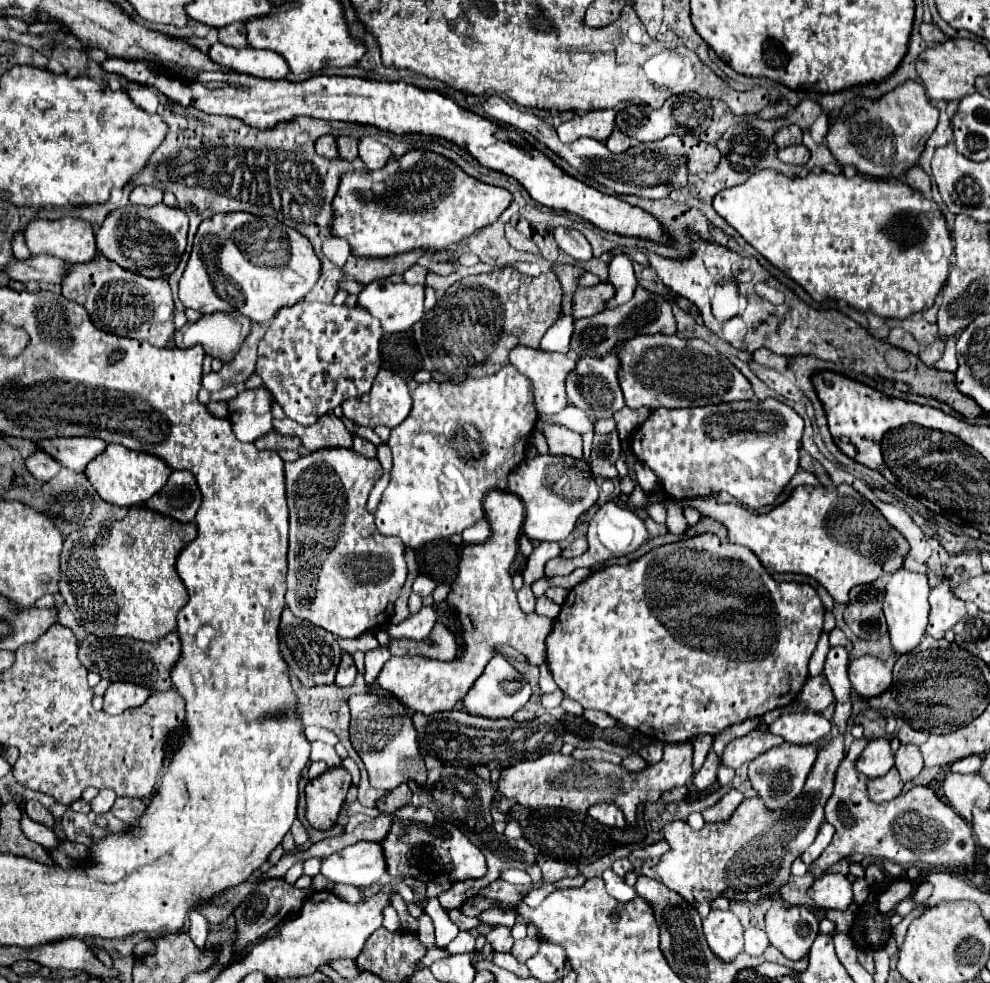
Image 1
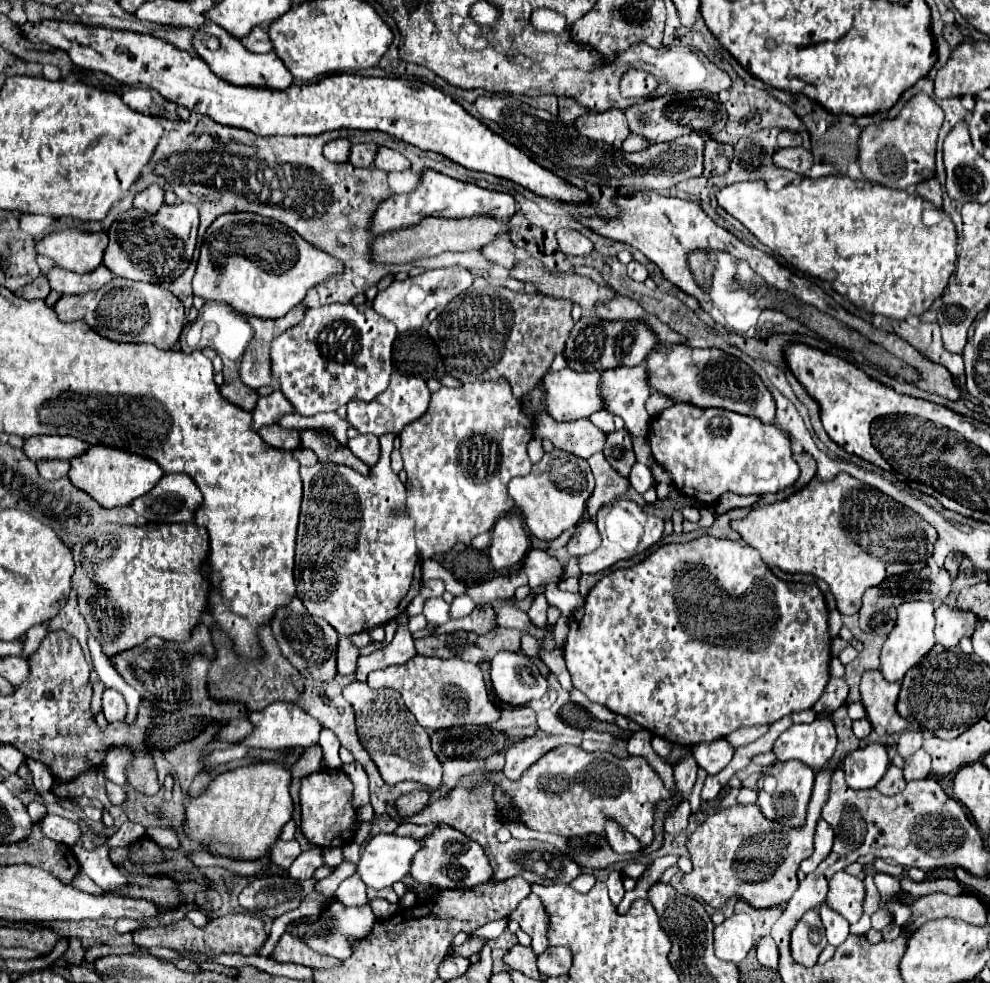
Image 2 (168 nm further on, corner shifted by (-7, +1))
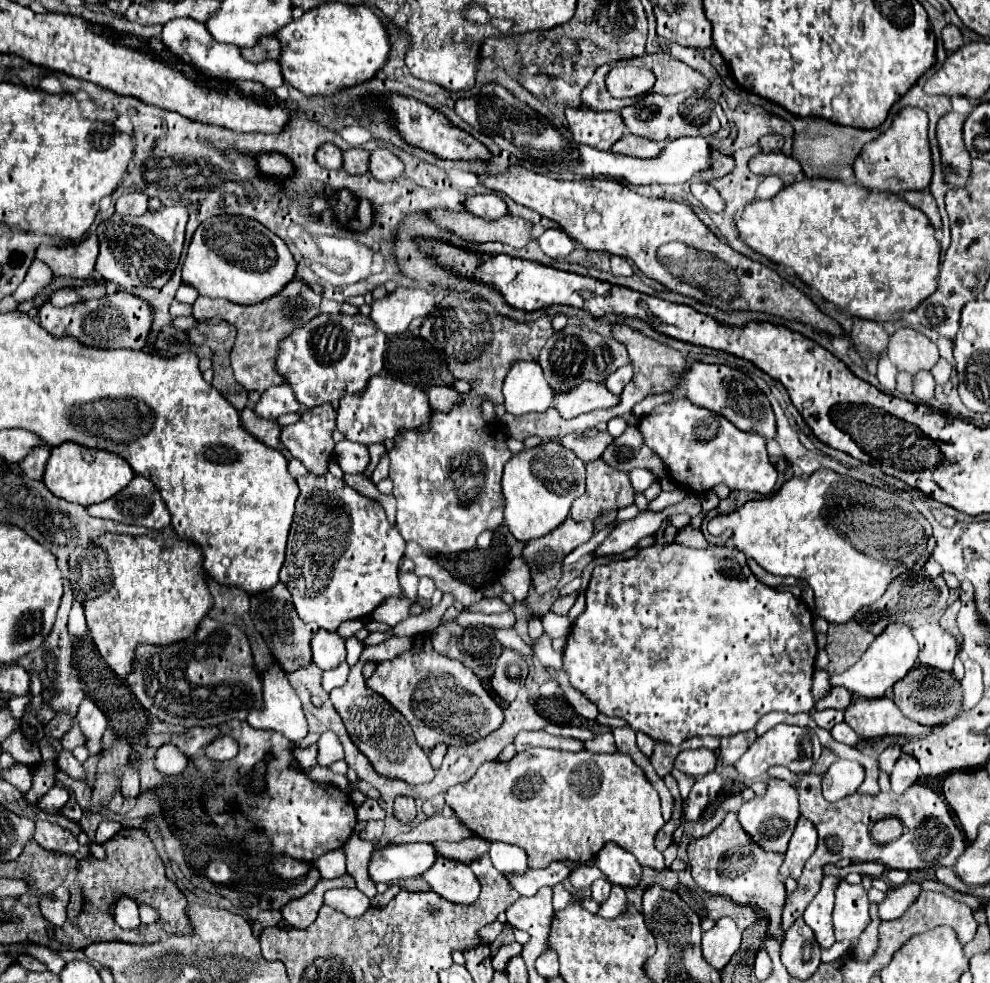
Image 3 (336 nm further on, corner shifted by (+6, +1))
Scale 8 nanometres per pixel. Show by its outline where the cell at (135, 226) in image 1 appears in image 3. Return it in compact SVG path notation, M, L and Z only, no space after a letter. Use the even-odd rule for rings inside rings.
M183 206L161 208L157 212L147 212L143 216L115 214L113 218L97 226L101 252L97 258L95 274L125 288L163 286L177 268L183 250L185 224L187 224L187 208Z

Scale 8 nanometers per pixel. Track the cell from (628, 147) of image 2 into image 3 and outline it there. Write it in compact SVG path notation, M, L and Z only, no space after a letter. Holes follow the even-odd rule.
M625 134L621 140L617 140L611 146L611 152L633 156L633 158L657 158L661 154L661 150L663 150L661 142L639 138L633 134Z

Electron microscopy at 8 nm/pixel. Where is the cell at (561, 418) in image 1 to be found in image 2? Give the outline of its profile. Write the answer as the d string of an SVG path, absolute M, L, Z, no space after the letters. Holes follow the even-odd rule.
M602 410L602 412L598 412L596 416L594 416L594 424L602 430L602 432L612 432L614 430L614 420L612 420L612 414L608 414L606 410Z

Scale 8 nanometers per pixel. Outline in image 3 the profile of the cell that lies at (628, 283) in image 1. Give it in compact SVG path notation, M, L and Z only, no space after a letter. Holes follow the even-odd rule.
M611 256L611 272L617 276L631 276L633 274L629 262L625 258L619 258L619 256Z

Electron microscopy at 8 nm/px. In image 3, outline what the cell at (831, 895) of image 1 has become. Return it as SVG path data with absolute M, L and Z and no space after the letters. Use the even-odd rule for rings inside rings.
M841 882L835 892L833 932L837 940L857 940L869 924L869 898L867 890L859 884Z

